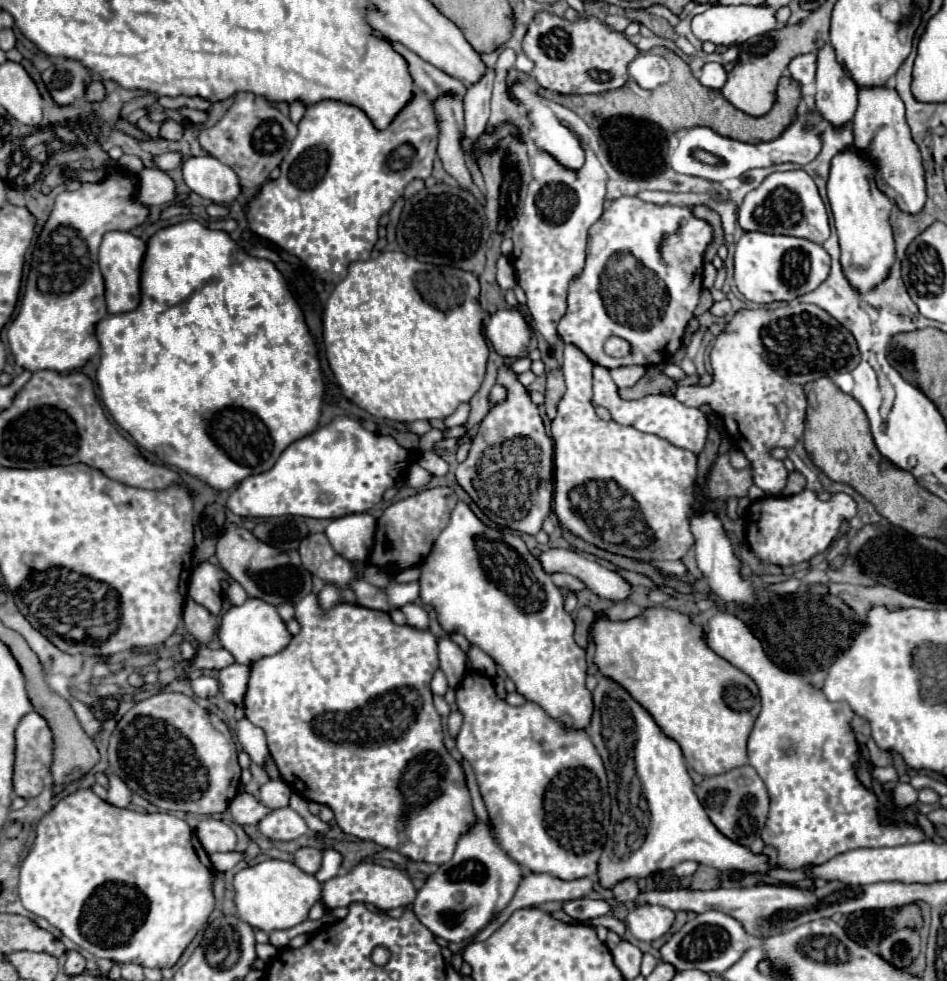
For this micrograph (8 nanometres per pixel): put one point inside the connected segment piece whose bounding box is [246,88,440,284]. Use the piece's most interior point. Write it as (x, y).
(335, 183)

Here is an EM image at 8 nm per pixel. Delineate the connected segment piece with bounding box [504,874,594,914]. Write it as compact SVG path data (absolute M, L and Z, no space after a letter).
M526 874L524 880L520 882L516 896L512 898L512 902L508 904L508 908L504 912L512 914L520 908L528 908L528 906L536 906L548 900L574 900L574 898L582 898L586 894L590 894L594 888L594 880L592 878L578 878L578 880L560 880L554 878L550 874Z

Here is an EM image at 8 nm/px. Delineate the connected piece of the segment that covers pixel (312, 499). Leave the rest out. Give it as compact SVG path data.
M338 416L316 432L292 442L276 464L262 474L244 478L226 506L238 516L308 516L340 518L354 512L368 512L382 500L382 494L396 486L404 488L404 474L412 464L412 450L402 448L392 436L378 436L360 426L358 420Z

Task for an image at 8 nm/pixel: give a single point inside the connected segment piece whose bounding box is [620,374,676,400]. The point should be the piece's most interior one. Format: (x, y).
(660, 385)

